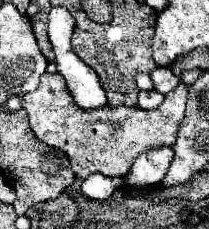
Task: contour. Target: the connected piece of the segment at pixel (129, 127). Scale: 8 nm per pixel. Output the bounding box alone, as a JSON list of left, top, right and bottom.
[21,73,187,179]

